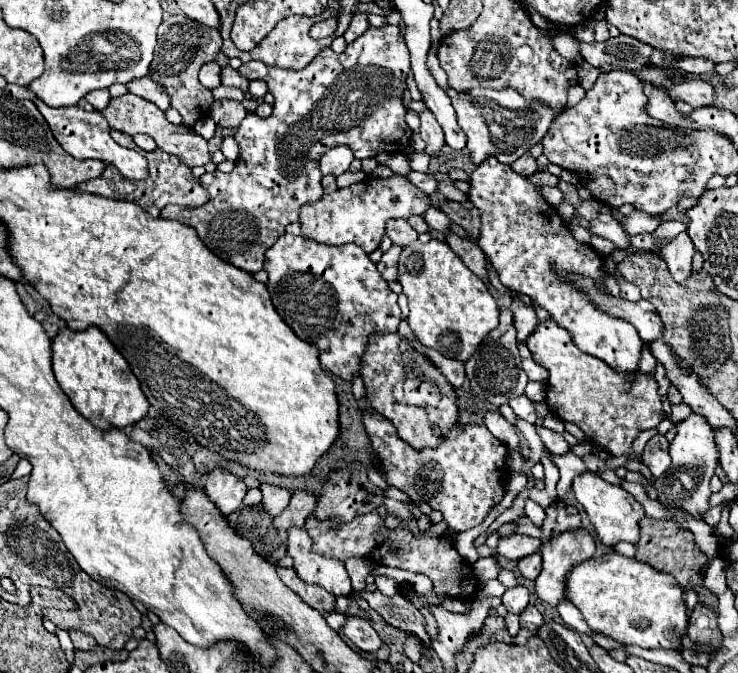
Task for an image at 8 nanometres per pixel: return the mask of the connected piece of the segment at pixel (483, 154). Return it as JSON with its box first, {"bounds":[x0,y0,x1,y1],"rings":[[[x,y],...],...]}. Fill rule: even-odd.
{"bounds":[447,88,555,166],"rings":[[[475,88],[459,96],[455,96],[453,90],[447,90],[447,94],[457,112],[457,122],[467,136],[467,148],[471,150],[475,166],[481,164],[487,156],[495,156],[501,164],[513,164],[519,156],[529,152],[547,134],[549,124],[555,116],[553,108],[545,106],[539,100],[525,100],[513,88],[505,90]],[[461,122],[469,122],[469,126]]]}

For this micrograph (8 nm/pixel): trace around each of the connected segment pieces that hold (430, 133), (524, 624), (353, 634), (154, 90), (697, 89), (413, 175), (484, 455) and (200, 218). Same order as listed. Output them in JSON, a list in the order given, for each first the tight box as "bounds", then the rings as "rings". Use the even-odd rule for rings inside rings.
[{"bounds":[419,110,443,154],"rings":[[[423,110],[419,112],[419,120],[421,120],[421,138],[427,142],[425,152],[429,154],[437,154],[443,146],[443,134],[441,134],[441,126],[435,122],[435,116],[431,110]]]},{"bounds":[519,604,543,632],"rings":[[[529,604],[519,616],[519,624],[521,624],[521,628],[527,628],[527,630],[535,632],[535,630],[539,630],[543,626],[543,616],[533,604]]]},{"bounds":[343,616,383,652],"rings":[[[349,616],[345,626],[343,626],[343,634],[359,648],[365,652],[377,652],[383,644],[383,640],[379,638],[379,634],[373,630],[373,626],[363,620],[363,618],[355,618]]]},{"bounds":[127,78,171,112],"rings":[[[151,78],[133,80],[127,84],[127,88],[131,90],[131,94],[137,94],[137,96],[153,102],[155,106],[159,106],[159,110],[163,110],[163,112],[171,108],[171,100],[169,100],[167,92],[157,82],[153,82]]]},{"bounds":[665,80,715,108],"rings":[[[687,80],[683,84],[675,84],[665,90],[673,102],[683,100],[683,102],[691,104],[693,108],[709,106],[709,104],[713,104],[713,98],[715,98],[713,88],[703,80]]]},{"bounds":[405,172,437,195],"rings":[[[409,172],[405,176],[409,182],[413,183],[420,190],[427,195],[433,194],[437,191],[437,180],[431,176],[431,174],[421,174],[421,172]]]},{"bounds":[363,412,509,532],"rings":[[[377,412],[375,414],[365,414],[363,422],[365,422],[365,430],[367,430],[369,438],[371,438],[373,450],[377,454],[377,458],[379,458],[381,474],[383,474],[387,486],[393,486],[393,488],[405,492],[411,498],[413,504],[427,502],[433,510],[439,510],[443,514],[445,522],[449,524],[451,532],[463,532],[463,530],[479,526],[487,518],[489,510],[503,500],[503,496],[505,496],[505,480],[509,478],[509,466],[505,462],[507,446],[501,440],[497,440],[483,424],[465,424],[465,426],[459,424],[459,426],[453,426],[439,446],[415,450],[397,436],[395,426],[385,416],[381,416]]]},{"bounds":[161,24,411,274],"rings":[[[387,24],[385,28],[369,28],[361,38],[357,38],[355,42],[347,44],[345,52],[341,54],[335,54],[331,48],[325,48],[321,50],[321,54],[317,54],[317,58],[305,66],[303,70],[281,70],[281,68],[273,68],[273,66],[267,66],[263,62],[247,62],[239,68],[239,74],[249,78],[249,80],[265,80],[267,86],[269,86],[269,92],[275,96],[275,104],[273,104],[273,114],[269,118],[247,118],[241,122],[237,134],[235,134],[235,140],[239,144],[239,158],[237,158],[237,164],[233,168],[233,172],[229,174],[223,174],[223,172],[209,172],[209,174],[203,174],[201,176],[201,184],[205,186],[205,190],[211,194],[211,200],[201,206],[201,208],[181,208],[181,206],[165,206],[161,210],[161,216],[163,218],[173,218],[173,220],[179,220],[181,224],[185,226],[193,226],[199,234],[199,238],[203,240],[203,244],[213,252],[217,254],[221,260],[229,262],[231,266],[243,270],[243,272],[249,272],[249,274],[255,274],[263,268],[263,260],[265,260],[265,250],[269,246],[273,246],[273,242],[285,232],[285,226],[291,224],[291,222],[297,222],[299,218],[299,208],[303,204],[309,204],[309,202],[317,202],[321,196],[323,196],[323,187],[321,184],[322,173],[319,169],[319,158],[325,154],[325,150],[329,150],[331,146],[335,144],[347,144],[351,146],[355,158],[363,160],[363,158],[371,158],[371,156],[377,156],[379,152],[387,152],[387,154],[399,154],[399,152],[405,152],[409,148],[409,142],[411,142],[411,130],[405,122],[405,106],[403,106],[403,88],[405,88],[405,76],[409,72],[409,52],[407,52],[407,46],[405,46],[405,40],[399,36],[399,26],[391,26]]]}]

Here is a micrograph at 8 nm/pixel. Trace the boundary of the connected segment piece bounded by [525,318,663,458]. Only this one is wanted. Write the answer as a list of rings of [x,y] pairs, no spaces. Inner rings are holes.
[[[547,318],[539,322],[525,344],[531,350],[533,360],[549,372],[545,400],[551,412],[557,418],[563,418],[563,422],[577,424],[587,440],[605,448],[613,456],[633,458],[631,444],[637,434],[659,426],[663,420],[663,404],[653,376],[637,372],[635,380],[629,384],[627,376],[617,374],[603,360],[581,352],[573,344],[569,332],[557,326],[555,320]]]

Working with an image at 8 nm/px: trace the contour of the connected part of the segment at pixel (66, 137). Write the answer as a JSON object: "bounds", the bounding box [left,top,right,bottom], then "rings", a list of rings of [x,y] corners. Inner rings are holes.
{"bounds":[33,98,147,180],"rings":[[[39,98],[33,100],[37,110],[43,114],[43,118],[47,120],[55,140],[61,144],[61,148],[71,154],[73,158],[77,160],[87,160],[87,158],[97,158],[97,160],[103,160],[105,164],[113,164],[123,176],[127,178],[133,178],[133,180],[141,180],[145,178],[147,174],[147,162],[145,158],[135,152],[135,150],[129,150],[129,148],[123,148],[119,146],[113,138],[111,138],[111,130],[109,130],[109,124],[107,120],[103,118],[101,112],[97,110],[83,110],[79,106],[69,106],[69,108],[51,108],[47,106],[45,102],[41,102]]]}

